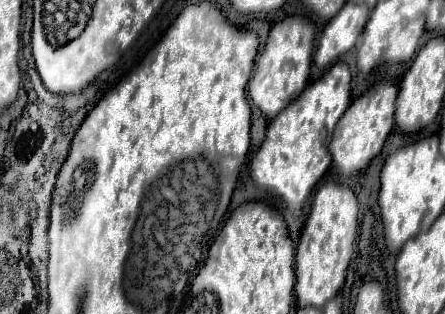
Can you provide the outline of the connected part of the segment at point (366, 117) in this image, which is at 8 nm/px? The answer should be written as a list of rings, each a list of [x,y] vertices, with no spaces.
[[[381,81],[373,85],[365,95],[355,99],[351,107],[343,113],[339,123],[335,125],[335,131],[331,135],[329,153],[333,157],[333,165],[341,175],[355,175],[371,163],[373,157],[377,157],[383,149],[383,143],[387,135],[393,129],[393,115],[395,115],[395,99],[397,99],[397,87],[391,81]]]

